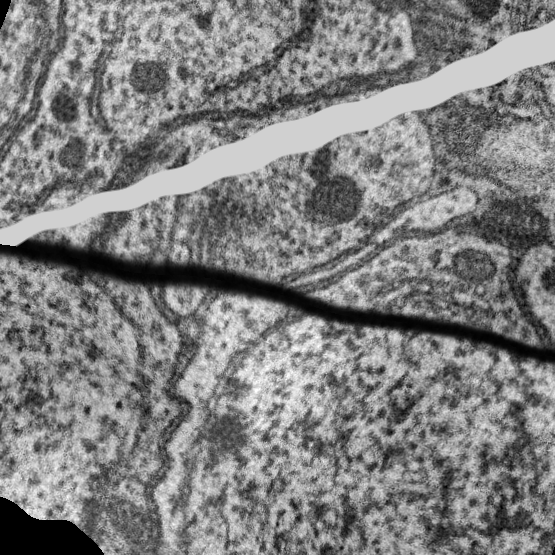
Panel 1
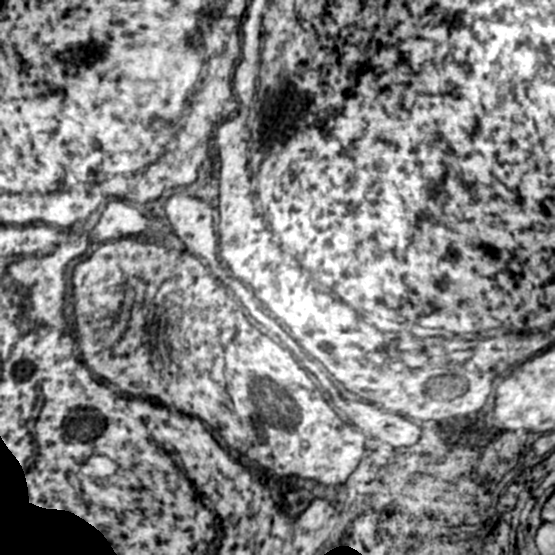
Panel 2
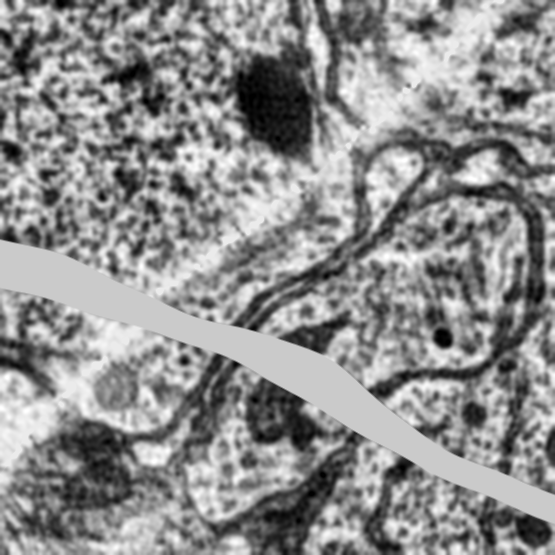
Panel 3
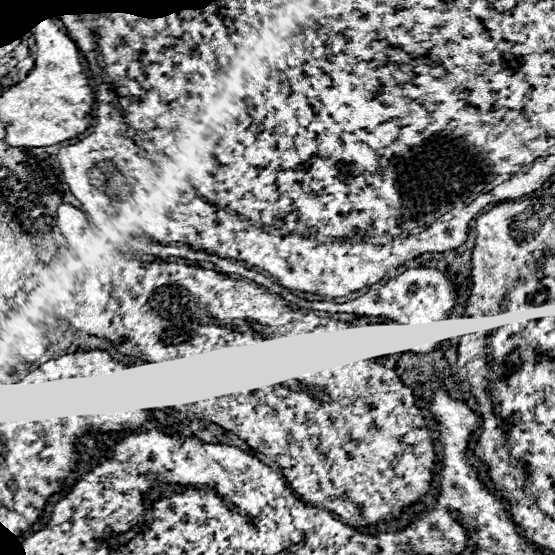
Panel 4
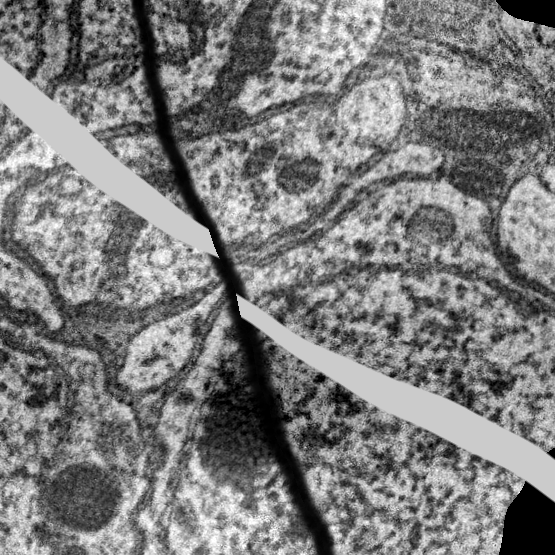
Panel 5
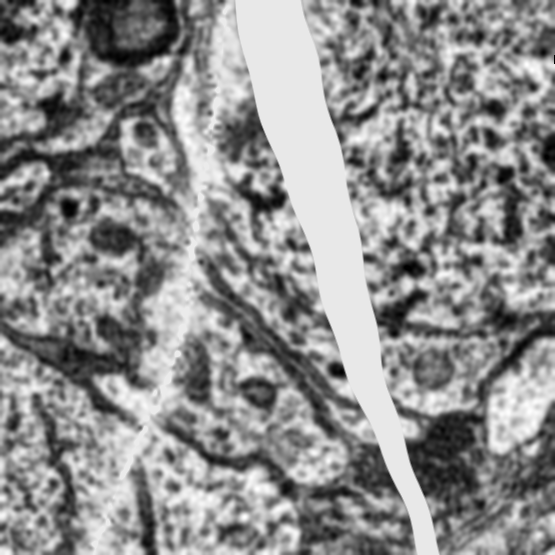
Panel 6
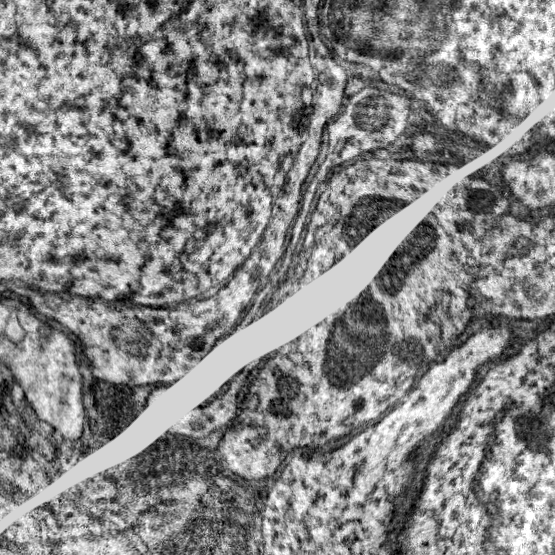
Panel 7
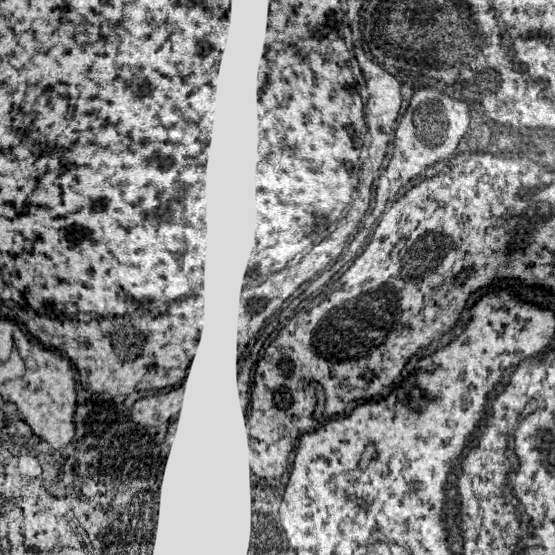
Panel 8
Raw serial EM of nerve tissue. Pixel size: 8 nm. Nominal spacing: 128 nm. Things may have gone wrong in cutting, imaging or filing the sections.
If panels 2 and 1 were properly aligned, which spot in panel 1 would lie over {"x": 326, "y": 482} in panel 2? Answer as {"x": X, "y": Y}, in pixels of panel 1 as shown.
{"x": 404, "y": 135}

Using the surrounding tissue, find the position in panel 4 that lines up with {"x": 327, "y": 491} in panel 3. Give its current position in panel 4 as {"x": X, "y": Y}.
{"x": 136, "y": 421}

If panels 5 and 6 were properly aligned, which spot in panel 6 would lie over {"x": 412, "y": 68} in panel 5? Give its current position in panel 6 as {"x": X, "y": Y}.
{"x": 347, "y": 506}

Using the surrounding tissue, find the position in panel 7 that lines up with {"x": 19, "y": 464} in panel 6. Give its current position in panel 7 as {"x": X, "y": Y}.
{"x": 520, "y": 464}

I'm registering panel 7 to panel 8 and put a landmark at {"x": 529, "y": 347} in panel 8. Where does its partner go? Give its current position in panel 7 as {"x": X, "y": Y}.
{"x": 512, "y": 350}

